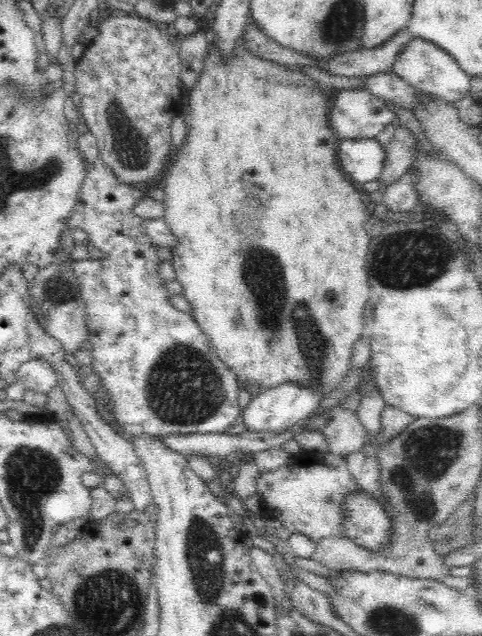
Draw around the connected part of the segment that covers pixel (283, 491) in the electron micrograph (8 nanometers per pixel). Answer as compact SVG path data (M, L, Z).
M340 455L338 466L322 462L289 462L273 471L261 473L257 480L257 494L264 500L264 507L272 510L272 516L280 520L290 533L305 534L315 543L322 538L344 537L344 500L350 492L359 486L352 473L347 469L347 462Z

